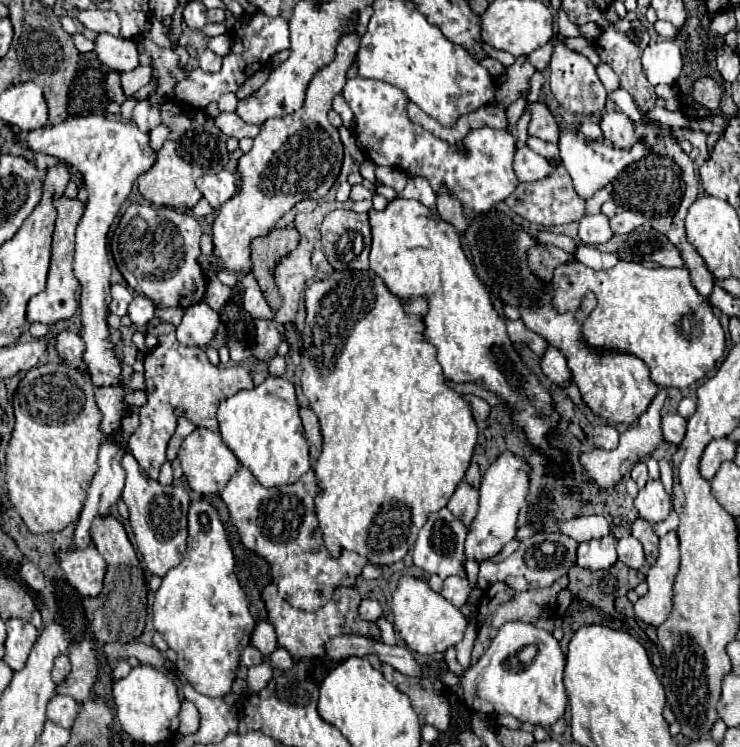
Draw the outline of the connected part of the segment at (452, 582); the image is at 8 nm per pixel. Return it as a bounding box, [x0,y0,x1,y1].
[442,576,472,608]

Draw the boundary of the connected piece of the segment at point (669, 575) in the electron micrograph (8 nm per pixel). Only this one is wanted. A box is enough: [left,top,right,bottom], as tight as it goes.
[634,532,680,626]

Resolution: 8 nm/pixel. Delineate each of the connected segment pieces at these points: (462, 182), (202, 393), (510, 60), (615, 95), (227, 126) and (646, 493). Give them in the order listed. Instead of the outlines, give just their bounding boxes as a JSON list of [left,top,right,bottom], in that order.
[[342,76,518,220],[128,324,252,480],[482,44,516,68],[610,88,648,125],[214,112,260,140],[634,480,672,524]]

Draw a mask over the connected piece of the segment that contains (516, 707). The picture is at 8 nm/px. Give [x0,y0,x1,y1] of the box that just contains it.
[440,622,568,728]

